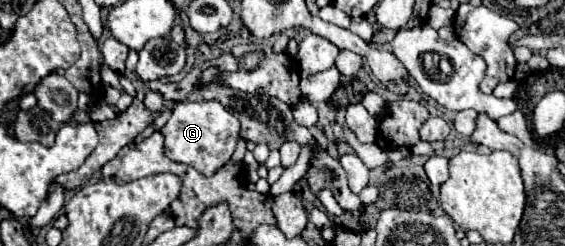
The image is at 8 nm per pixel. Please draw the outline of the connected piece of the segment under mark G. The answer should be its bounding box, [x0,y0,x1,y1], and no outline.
[161,102,239,176]

